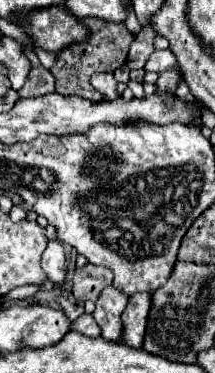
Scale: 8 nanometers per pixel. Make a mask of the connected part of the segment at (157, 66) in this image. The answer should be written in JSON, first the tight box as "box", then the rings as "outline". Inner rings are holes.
{"box":[145,48,177,74],"outline":[[[167,48],[167,50],[155,50],[155,52],[151,54],[151,58],[147,60],[145,70],[147,70],[147,72],[151,70],[151,72],[157,72],[157,74],[163,74],[163,72],[175,68],[175,66],[177,66],[177,58],[175,58],[175,54]]]}

